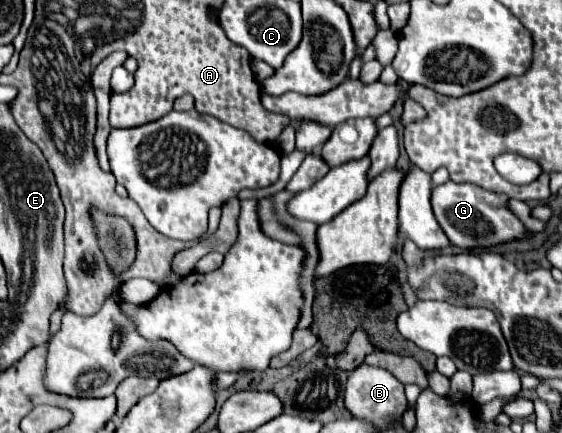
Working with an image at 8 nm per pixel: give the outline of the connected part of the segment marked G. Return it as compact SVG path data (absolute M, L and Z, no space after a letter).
M453 183L433 187L431 205L439 227L445 231L453 245L473 249L473 247L491 247L509 239L525 235L523 223L507 209L507 195L499 195L487 189L481 189L471 183Z

